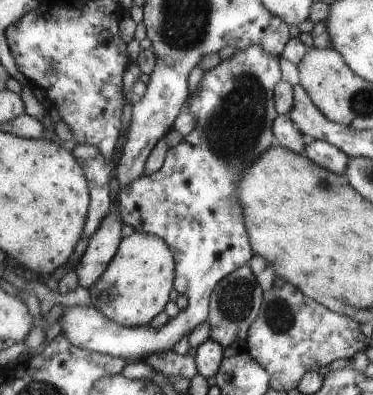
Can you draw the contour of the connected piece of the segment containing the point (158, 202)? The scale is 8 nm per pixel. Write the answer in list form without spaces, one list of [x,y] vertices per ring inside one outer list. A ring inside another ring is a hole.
[[[249,45],[247,49],[236,51],[231,57],[221,60],[219,65],[206,71],[199,89],[190,95],[189,104],[185,107],[187,113],[191,113],[197,121],[195,129],[184,135],[178,145],[167,150],[159,171],[151,175],[142,175],[128,187],[118,191],[119,217],[122,218],[123,225],[131,226],[137,233],[163,238],[173,250],[177,262],[175,290],[187,298],[187,308],[180,311],[177,317],[173,317],[161,329],[153,329],[150,326],[119,325],[93,305],[63,305],[63,313],[58,321],[61,334],[67,337],[71,345],[124,360],[145,361],[149,355],[163,356],[164,353],[173,350],[183,337],[187,337],[199,325],[208,321],[210,299],[219,281],[242,265],[248,264],[254,256],[250,233],[246,229],[242,197],[238,191],[239,177],[243,177],[243,169],[247,169],[251,161],[255,161],[255,157],[274,146],[276,139],[273,127],[275,117],[278,116],[277,107],[274,105],[274,89],[282,80],[280,58],[267,53],[263,46]]]

